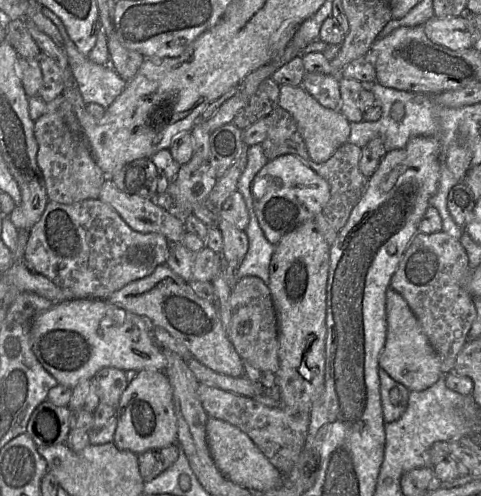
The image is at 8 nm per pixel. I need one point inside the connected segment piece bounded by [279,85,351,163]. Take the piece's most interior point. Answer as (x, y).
(324, 130)

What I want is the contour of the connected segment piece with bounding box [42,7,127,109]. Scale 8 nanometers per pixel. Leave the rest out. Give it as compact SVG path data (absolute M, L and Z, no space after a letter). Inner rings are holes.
M43 7L42 11L44 15L55 24L63 38L64 51L69 61L69 68L85 104L95 103L101 105L104 109L108 108L125 89L127 82L123 80L120 75L109 65L110 54L107 46L107 37L101 27L101 24L99 27L96 44L90 51L89 55L85 56L78 51L76 45L70 39L61 19L47 8Z

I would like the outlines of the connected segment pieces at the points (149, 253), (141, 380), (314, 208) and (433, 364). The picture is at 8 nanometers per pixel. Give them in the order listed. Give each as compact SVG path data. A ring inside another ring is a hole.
M86 199L73 204L61 204L49 201L40 220L29 232L24 261L30 269L47 276L56 285L61 287L67 299L107 299L112 293L122 289L135 280L151 275L159 265L166 263L169 257L170 244L171 243L162 234L141 233L132 229L114 208L99 199Z
M141 370L128 383L116 408L115 445L139 455L148 450L178 444L178 425L174 410L173 389L164 371Z
M286 154L269 160L257 173L253 184L254 210L268 241L277 246L283 236L314 220L329 202L330 185L298 156Z
M392 287L386 293L387 337L379 355L379 368L410 391L425 390L442 376L439 356L405 298Z

